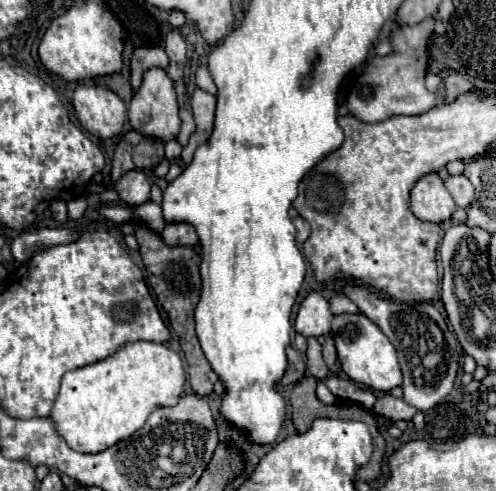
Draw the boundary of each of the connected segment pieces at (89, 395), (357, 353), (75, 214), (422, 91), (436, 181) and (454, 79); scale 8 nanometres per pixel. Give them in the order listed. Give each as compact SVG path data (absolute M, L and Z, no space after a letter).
M132 341L114 355L68 371L52 407L56 431L78 453L100 453L136 433L156 407L172 407L184 391L186 371L176 351L160 343Z
M342 313L332 319L332 337L336 343L338 359L342 363L344 373L358 385L364 385L372 391L386 393L400 385L402 373L396 357L394 345L380 331L380 327L370 321L364 313Z
M84 197L68 201L68 217L70 217L70 219L78 219L78 217L82 217L82 213L86 211L86 205L88 205L88 203L86 203Z
M428 17L420 25L392 31L390 41L392 41L392 47L396 49L396 53L386 55L386 57L378 57L378 55L372 57L368 61L370 63L368 69L358 77L356 89L348 95L348 111L356 119L360 119L364 123L378 123L378 121L386 121L388 117L394 117L394 115L422 115L436 105L436 95L430 93L424 85L424 75L426 75L426 65L428 65L428 37L432 35L432 27L434 27L434 19Z
M428 173L420 177L412 187L410 209L422 221L442 223L450 219L452 211L456 209L456 203L444 189L444 183L438 177L438 173Z
M454 73L454 75L448 75L444 79L444 89L446 89L446 95L444 95L444 103L452 103L456 97L468 93L468 91L478 91L474 83L470 83L466 77Z

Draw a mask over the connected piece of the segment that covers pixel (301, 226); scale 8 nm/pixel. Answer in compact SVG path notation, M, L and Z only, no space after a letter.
M296 217L294 219L294 225L296 225L296 231L298 231L296 233L296 241L302 245L310 237L310 225L302 217Z

